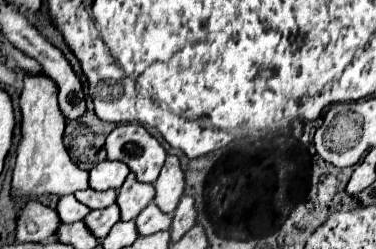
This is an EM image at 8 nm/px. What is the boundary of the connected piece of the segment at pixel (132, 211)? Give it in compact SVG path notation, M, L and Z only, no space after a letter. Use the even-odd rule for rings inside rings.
M129 175L125 179L125 185L121 185L117 193L117 205L121 209L121 221L131 221L153 201L153 185L139 183L135 175Z

